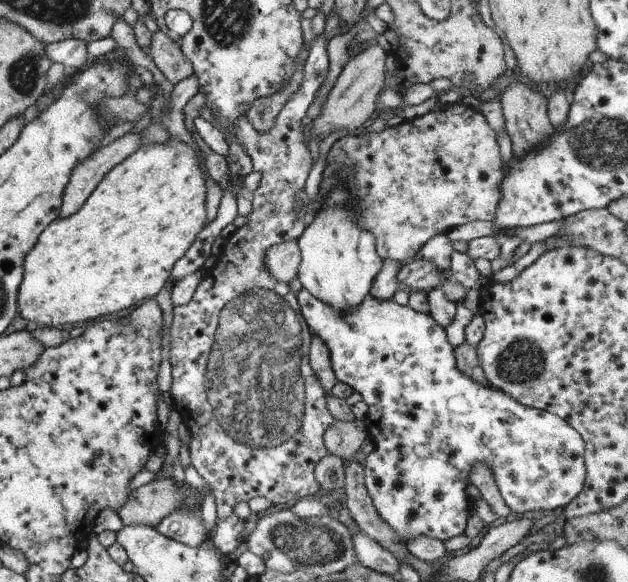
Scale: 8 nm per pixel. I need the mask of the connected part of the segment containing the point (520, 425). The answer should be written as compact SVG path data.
M305 289L297 293L296 303L299 305L300 315L307 325L310 335L315 335L323 341L327 347L330 358L331 370L336 382L348 385L353 391L361 396L361 401L368 406L367 413L361 420L365 423L365 433L373 444L373 451L366 455L362 465L362 475L364 476L364 487L369 495L372 507L379 515L379 518L395 533L396 539L403 545L415 537L424 536L445 542L447 539L464 533L467 512L471 508L471 499L465 493L466 477L473 464L483 462L492 470L496 487L498 488L502 501L508 509L521 515L522 513L533 511L551 511L558 507L566 507L579 493L584 485L584 444L581 437L557 415L529 408L517 404L511 397L499 390L491 387L481 386L473 382L469 377L463 376L456 368L453 358L453 349L450 347L445 337L443 327L439 327L429 313L420 313L411 309L407 305L397 305L392 300L380 301L365 295L363 301L347 311L337 311L331 305L319 301L317 297L309 294Z

